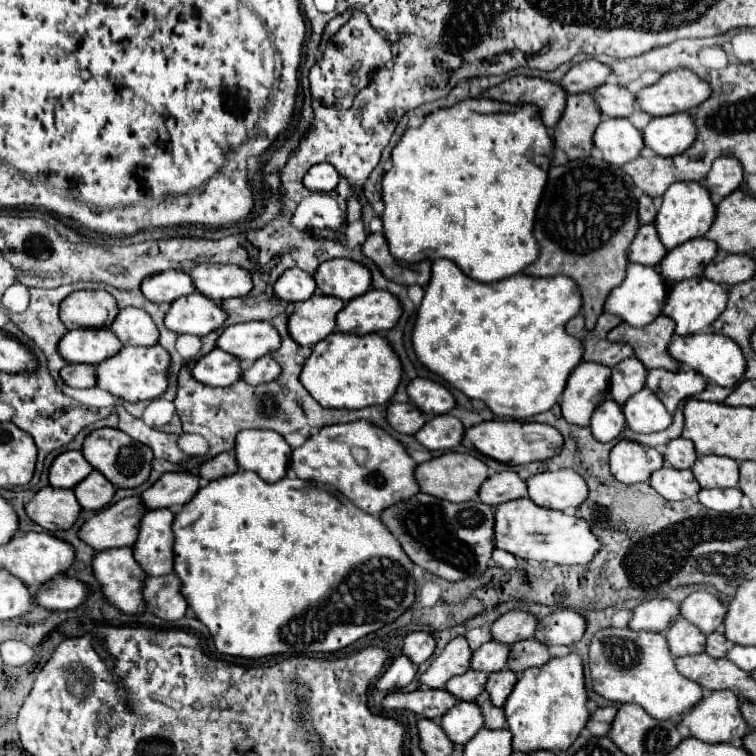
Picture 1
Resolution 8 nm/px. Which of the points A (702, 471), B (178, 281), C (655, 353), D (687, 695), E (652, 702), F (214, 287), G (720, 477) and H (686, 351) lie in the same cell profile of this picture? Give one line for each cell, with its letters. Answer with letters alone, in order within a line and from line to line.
A G
B
C
D E
F
H

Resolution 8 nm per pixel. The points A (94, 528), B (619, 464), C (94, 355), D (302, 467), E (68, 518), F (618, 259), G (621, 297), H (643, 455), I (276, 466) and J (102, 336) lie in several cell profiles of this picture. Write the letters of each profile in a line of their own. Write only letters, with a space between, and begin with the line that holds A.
A
B H
C J
D
E
F
G
I

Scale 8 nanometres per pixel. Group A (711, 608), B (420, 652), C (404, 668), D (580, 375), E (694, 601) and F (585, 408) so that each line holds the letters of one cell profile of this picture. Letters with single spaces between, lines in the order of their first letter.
A E
B
C
D F

